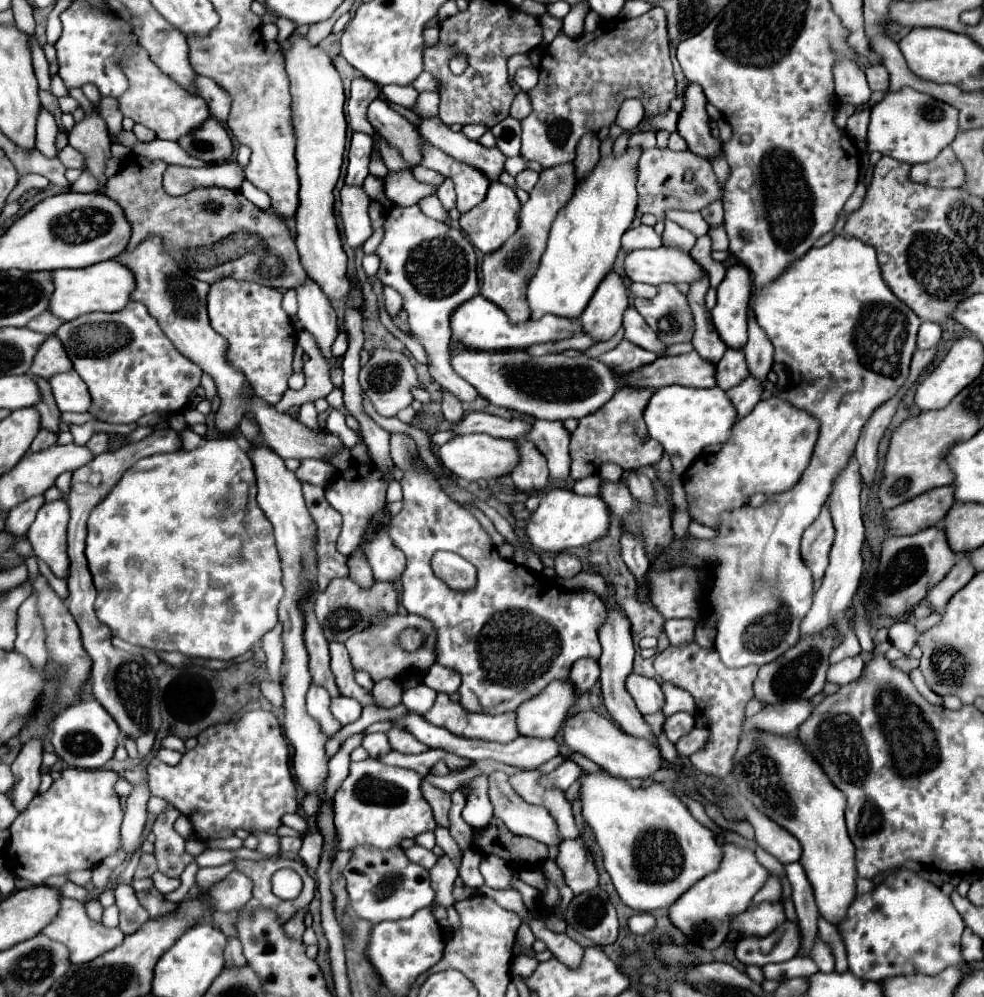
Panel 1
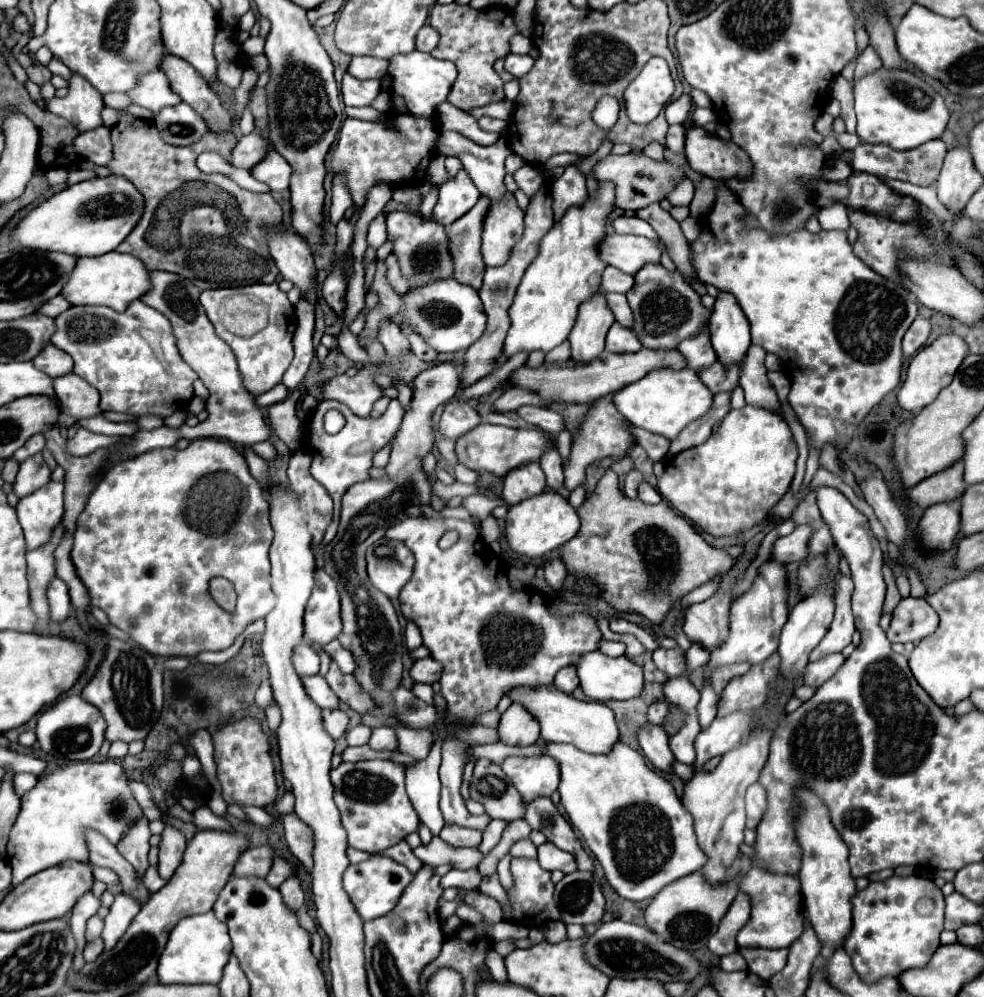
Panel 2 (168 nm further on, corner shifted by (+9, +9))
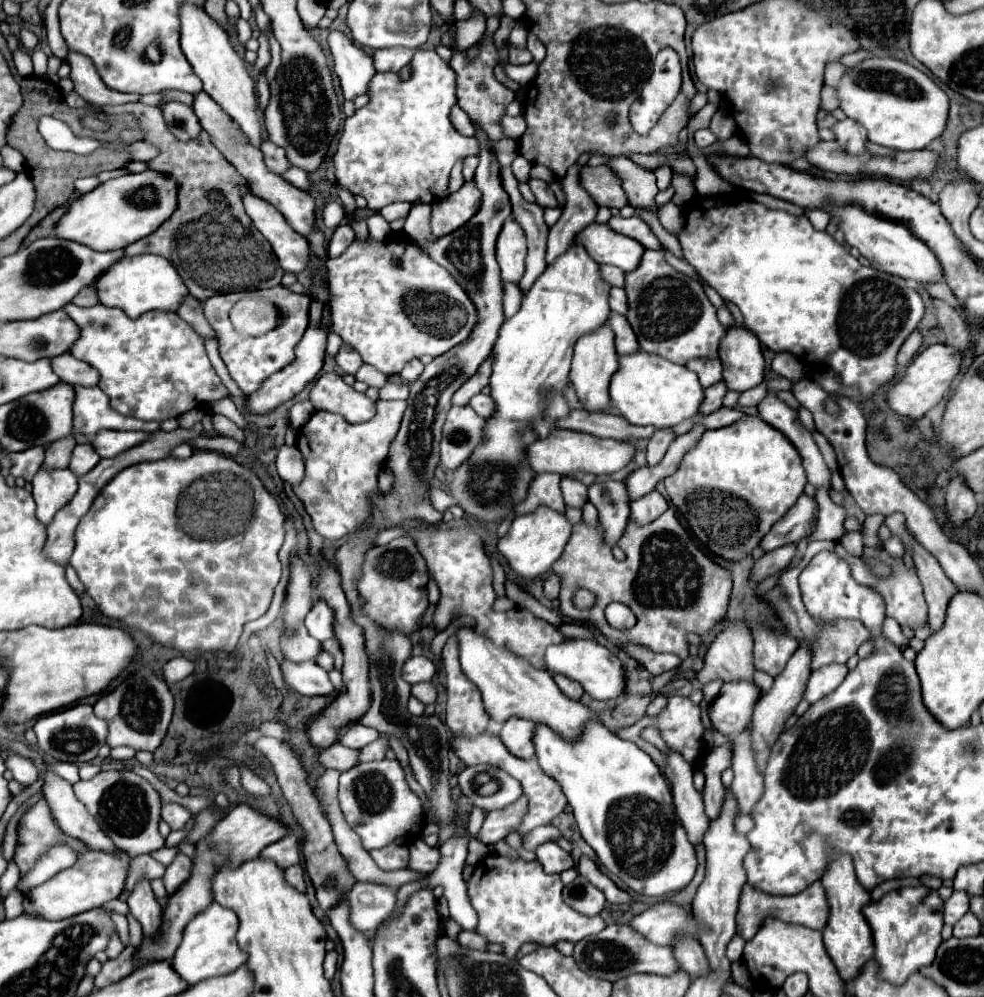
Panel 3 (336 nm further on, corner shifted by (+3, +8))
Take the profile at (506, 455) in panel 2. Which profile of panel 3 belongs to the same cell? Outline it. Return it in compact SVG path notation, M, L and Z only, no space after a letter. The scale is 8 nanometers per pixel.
M554 429L546 439L534 441L526 449L526 461L534 473L558 473L558 475L574 475L576 471L588 471L594 475L610 475L618 469L622 469L634 455L634 447L624 441L612 441L612 439L600 439L590 433L576 433L576 431L564 431Z

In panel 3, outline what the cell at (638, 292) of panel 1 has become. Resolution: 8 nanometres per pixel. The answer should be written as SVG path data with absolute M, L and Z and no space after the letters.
M600 265L600 273L602 277L614 285L614 287L624 287L624 279L626 279L626 273L618 267L612 267L612 265Z

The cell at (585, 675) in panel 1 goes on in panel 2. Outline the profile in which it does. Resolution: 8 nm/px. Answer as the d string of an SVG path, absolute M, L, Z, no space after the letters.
M566 666L566 668L562 668L562 670L556 674L556 678L554 678L554 686L556 686L558 690L566 692L566 694L572 694L574 688L578 686L578 678L576 678L576 670L574 670L574 666Z

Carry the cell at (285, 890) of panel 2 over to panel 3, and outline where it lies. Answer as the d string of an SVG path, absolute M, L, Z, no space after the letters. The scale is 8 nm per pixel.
M292 865L284 871L284 877L288 881L288 885L292 885L296 891L304 893L306 891L306 885L304 885L304 871L300 865Z

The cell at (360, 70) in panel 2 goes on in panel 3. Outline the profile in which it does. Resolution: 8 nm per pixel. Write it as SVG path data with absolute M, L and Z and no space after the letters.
M392 47L392 49L378 49L374 51L374 67L376 71L398 71L410 63L414 49L406 47Z

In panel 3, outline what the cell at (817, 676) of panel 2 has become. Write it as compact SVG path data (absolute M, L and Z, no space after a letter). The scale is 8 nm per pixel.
M830 663L830 665L824 665L816 671L812 671L810 681L806 685L804 699L810 701L810 703L820 701L822 697L832 693L844 681L846 673L848 673L848 667L840 665L840 663Z

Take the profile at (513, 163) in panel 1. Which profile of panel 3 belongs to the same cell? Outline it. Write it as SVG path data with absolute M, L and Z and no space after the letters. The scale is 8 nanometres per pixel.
M518 155L512 163L512 173L516 175L518 181L528 181L530 179L530 169L532 169L532 163L526 161L522 155Z

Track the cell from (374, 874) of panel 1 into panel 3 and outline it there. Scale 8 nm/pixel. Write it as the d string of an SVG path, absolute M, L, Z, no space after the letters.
M356 881L354 889L348 893L350 899L350 921L358 931L372 933L384 919L388 919L396 909L398 887L388 887L384 883Z

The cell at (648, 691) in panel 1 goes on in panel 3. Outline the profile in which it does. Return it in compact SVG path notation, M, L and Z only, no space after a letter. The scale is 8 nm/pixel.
M566 639L566 643L552 645L546 649L544 661L546 661L548 671L562 673L578 681L586 689L586 693L598 701L616 699L626 691L626 669L622 661L616 657L616 653L612 653L600 643L584 641L584 639Z

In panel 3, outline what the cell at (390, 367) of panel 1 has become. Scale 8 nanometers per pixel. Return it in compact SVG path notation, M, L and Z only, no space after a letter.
M326 373L316 379L310 401L314 409L340 413L350 423L364 423L376 415L376 403L366 393L358 393L354 387L346 385L336 373Z

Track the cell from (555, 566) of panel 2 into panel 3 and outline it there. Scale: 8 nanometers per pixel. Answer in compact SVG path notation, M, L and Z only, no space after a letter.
M550 573L550 575L546 577L546 583L544 583L544 593L546 593L546 597L548 597L550 601L558 599L560 589L562 589L562 579L560 579L556 573Z

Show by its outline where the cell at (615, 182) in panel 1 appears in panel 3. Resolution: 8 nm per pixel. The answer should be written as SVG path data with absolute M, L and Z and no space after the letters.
M574 243L568 247L564 255L560 255L554 263L546 267L546 271L534 281L532 289L524 295L520 311L504 321L500 329L500 337L494 343L494 367L492 367L492 377L490 377L490 389L492 389L492 399L496 403L496 413L486 421L486 435L484 443L478 447L478 451L462 463L462 467L456 469L454 479L452 479L452 491L460 501L460 507L468 513L474 515L480 521L496 521L504 519L512 513L512 507L526 497L528 485L534 477L530 467L524 463L524 451L530 443L536 439L546 437L552 429L554 423L570 413L562 389L568 381L568 371L570 371L570 361L572 361L572 349L578 337L584 333L590 333L598 325L602 325L608 315L608 285L602 281L600 275L600 265L590 259L586 249L582 249L582 243Z

